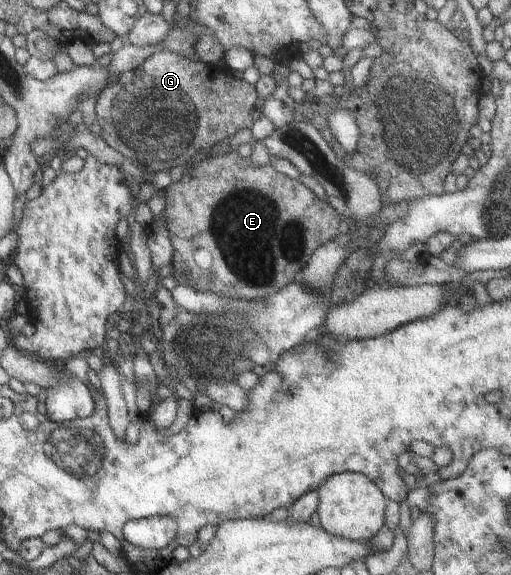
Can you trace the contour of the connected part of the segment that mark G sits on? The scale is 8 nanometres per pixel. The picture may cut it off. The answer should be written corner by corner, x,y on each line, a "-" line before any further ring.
159,50
159,52
151,54
138,68
123,72
115,84
109,84
107,88
103,88
103,92
99,94
95,106
95,129
110,148
117,150
117,152
127,157
130,161
139,162
139,166
141,166
143,170
147,170
147,172
158,172
173,169
175,166
185,165
199,150
213,146
213,144
218,144
218,142
224,138
229,139
241,129
250,128
253,121
251,114
253,110
256,110
255,102
257,102
257,100
258,95
253,84
249,84
249,82
245,82
243,79
236,78
233,72
219,67
217,63
191,60
191,58
187,58
187,56
181,56
181,54
169,52
169,50

